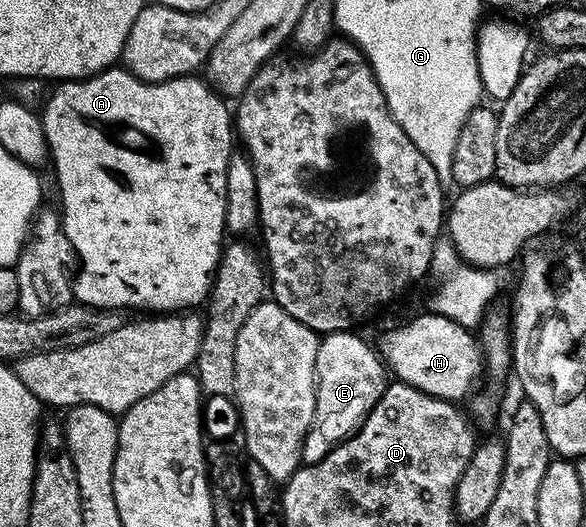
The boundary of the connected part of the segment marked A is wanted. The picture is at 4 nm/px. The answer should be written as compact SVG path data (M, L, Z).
M109 68L101 70L98 74L93 74L90 78L82 78L79 80L64 80L59 83L60 86L56 91L47 95L46 101L42 106L42 113L39 115L40 122L44 128L45 140L48 145L48 153L50 155L50 165L56 169L56 186L60 189L60 206L58 205L58 213L62 219L62 229L67 245L72 246L74 253L80 257L80 271L75 271L74 281L72 284L72 293L75 301L81 306L93 306L99 310L114 310L117 312L129 312L128 310L140 310L136 312L184 312L189 308L196 308L196 305L207 303L209 294L212 291L213 278L216 275L216 267L220 262L220 251L226 245L226 168L230 156L234 153L234 118L230 113L230 106L221 95L212 89L211 85L203 77L185 76L174 79L168 79L165 82L144 82L138 76L134 75L125 68Z

